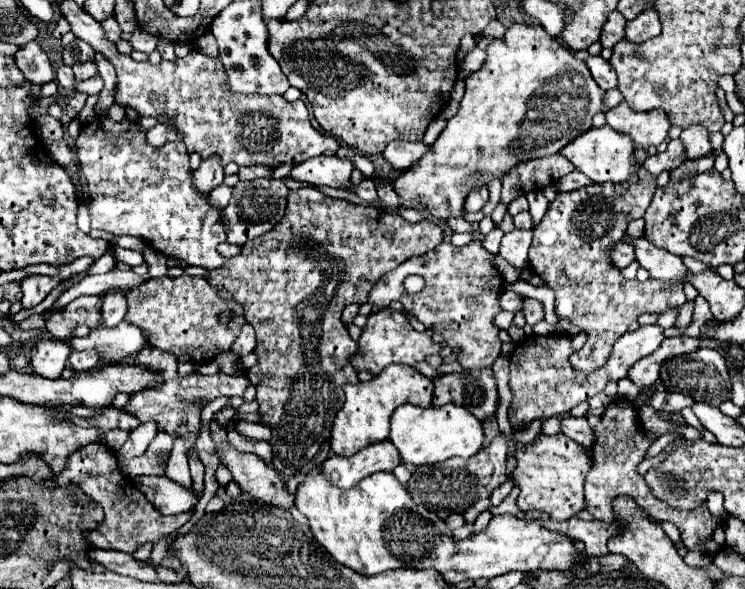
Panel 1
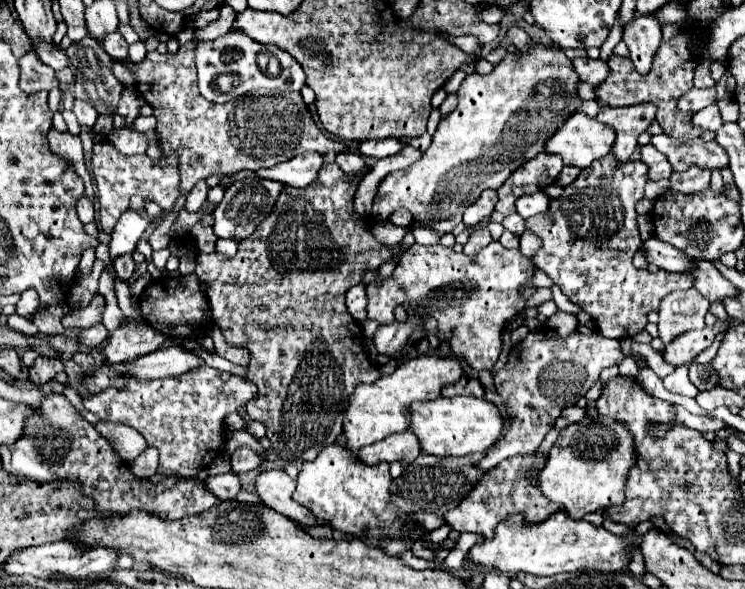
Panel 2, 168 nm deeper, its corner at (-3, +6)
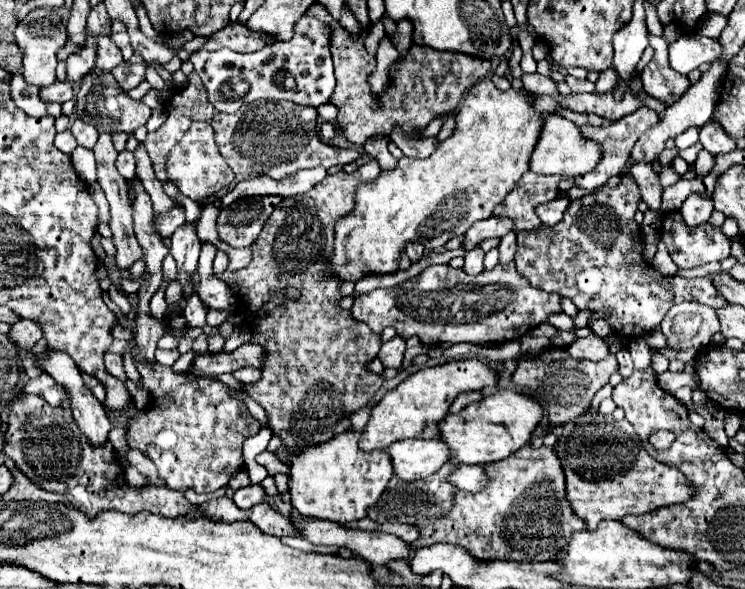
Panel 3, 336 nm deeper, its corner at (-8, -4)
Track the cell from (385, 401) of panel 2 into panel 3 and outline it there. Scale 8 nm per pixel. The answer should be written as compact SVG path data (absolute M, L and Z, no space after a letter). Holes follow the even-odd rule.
M452 360L440 366L422 368L400 382L394 390L386 392L384 398L372 408L370 420L360 436L362 452L372 450L386 450L392 442L404 438L436 438L438 428L436 424L448 414L450 404L460 392L482 390L496 384L496 374L480 360Z

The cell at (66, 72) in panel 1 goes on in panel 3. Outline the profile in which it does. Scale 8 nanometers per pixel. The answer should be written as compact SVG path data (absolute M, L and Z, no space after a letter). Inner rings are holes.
M36 8L32 10L16 28L14 32L16 36L16 44L20 46L22 54L24 54L24 78L28 84L36 84L36 86L50 86L56 82L56 52L58 48L64 46L68 34L66 34L66 26L64 22L58 18L56 12L46 10L46 8Z

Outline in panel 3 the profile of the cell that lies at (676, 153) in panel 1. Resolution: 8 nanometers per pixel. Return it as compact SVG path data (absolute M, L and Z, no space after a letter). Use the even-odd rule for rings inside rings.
M634 164L630 168L630 174L636 178L636 182L640 186L642 200L652 210L660 210L660 200L662 200L664 188L660 186L660 174L652 168L652 164Z

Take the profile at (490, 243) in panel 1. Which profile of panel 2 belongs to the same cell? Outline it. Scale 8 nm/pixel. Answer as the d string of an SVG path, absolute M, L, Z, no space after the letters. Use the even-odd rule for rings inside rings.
M487 228L477 230L477 232L471 234L469 242L463 246L463 252L465 252L467 256L475 256L475 254L477 254L481 248L485 248L489 242L491 242L491 234L489 234L489 230L487 230Z

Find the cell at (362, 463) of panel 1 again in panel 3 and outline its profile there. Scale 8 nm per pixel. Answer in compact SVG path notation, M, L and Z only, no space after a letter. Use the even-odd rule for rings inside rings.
M400 440L388 446L388 454L394 462L394 472L400 480L424 480L432 472L438 472L448 462L448 446L434 440Z

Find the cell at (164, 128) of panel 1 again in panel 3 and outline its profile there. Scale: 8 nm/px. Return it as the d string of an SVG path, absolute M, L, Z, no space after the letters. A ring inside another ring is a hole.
M122 152L122 154L118 154L118 160L116 160L116 168L118 168L118 172L126 178L126 180L130 180L132 176L136 176L136 172L134 172L134 168L136 168L136 160L134 160L134 154L132 152Z

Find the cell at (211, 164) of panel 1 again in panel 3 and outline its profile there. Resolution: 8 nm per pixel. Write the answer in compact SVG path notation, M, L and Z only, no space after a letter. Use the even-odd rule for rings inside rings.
M184 222L174 234L172 234L172 246L170 254L178 262L178 280L184 288L184 296L194 292L192 272L198 266L198 254L200 254L200 238L196 234L194 222Z

